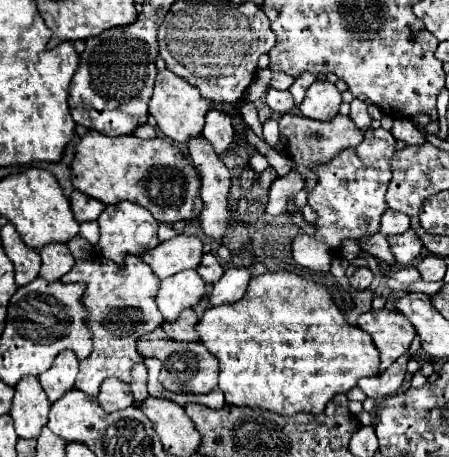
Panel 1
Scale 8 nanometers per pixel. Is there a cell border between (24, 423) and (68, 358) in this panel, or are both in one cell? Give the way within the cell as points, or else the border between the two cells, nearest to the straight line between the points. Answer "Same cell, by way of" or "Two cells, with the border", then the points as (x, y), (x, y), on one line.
Two cells, with the border (38, 377), (38, 380), (40, 381), (42, 388), (44, 389), (45, 395), (47, 395), (48, 400), (51, 403)

